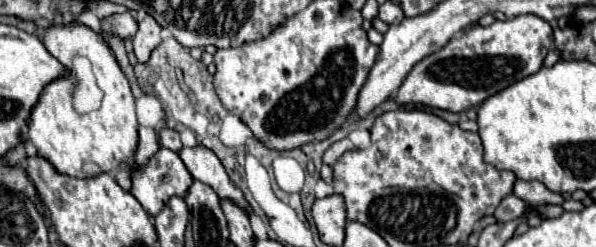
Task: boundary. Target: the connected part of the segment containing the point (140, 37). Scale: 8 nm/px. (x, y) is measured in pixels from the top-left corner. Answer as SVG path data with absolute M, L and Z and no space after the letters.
M143 17L139 21L139 33L133 39L135 57L139 63L147 63L151 57L151 51L161 43L161 27L153 17Z

